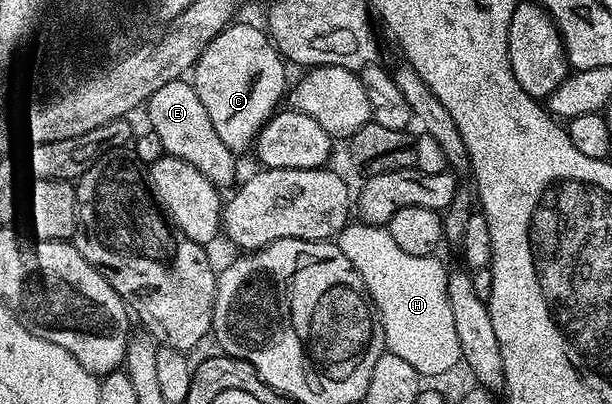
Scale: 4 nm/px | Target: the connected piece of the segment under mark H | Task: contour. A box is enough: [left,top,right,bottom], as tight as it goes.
[337,223,461,379]

